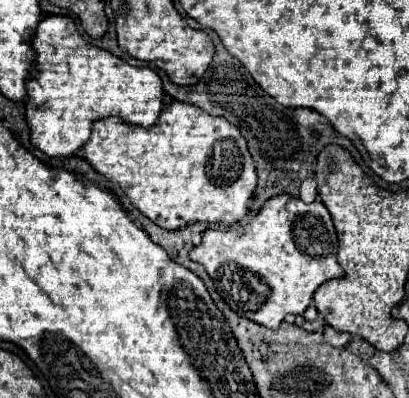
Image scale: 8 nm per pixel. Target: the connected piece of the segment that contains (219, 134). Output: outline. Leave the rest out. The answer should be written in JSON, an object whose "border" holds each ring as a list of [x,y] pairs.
{"border":[[[177,100],[163,106],[159,120],[151,128],[125,124],[115,116],[101,118],[93,124],[91,138],[83,146],[83,156],[99,174],[119,184],[131,204],[163,230],[179,230],[195,222],[233,224],[247,214],[247,202],[257,186],[257,172],[239,130],[229,126],[225,118],[213,118],[197,106]]]}

